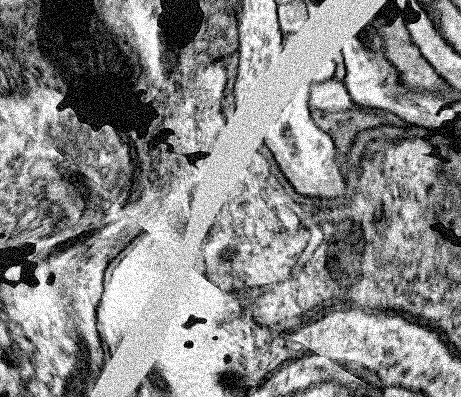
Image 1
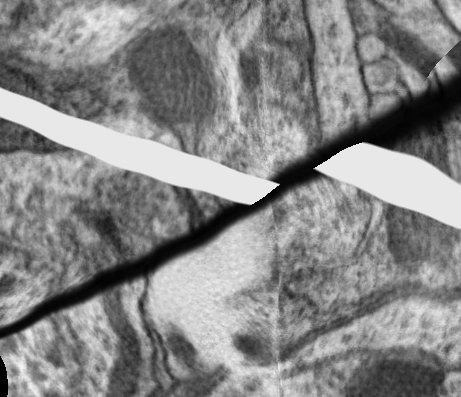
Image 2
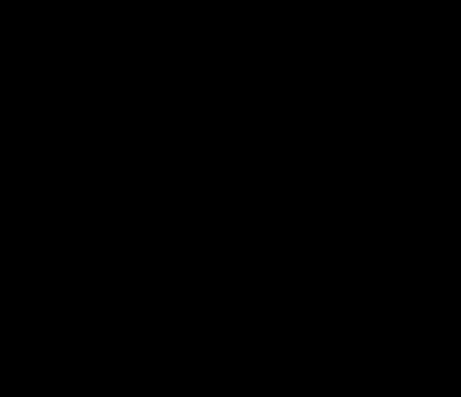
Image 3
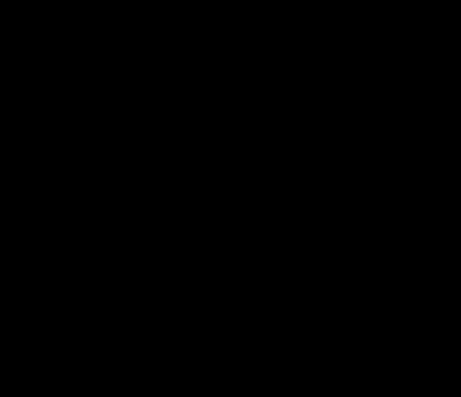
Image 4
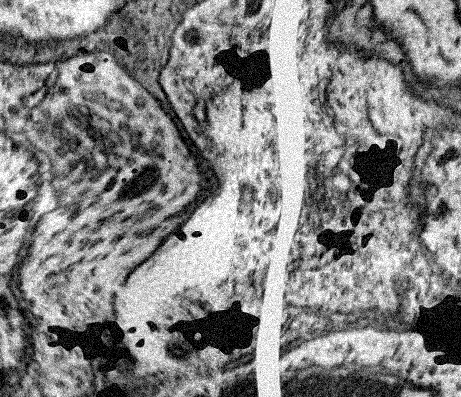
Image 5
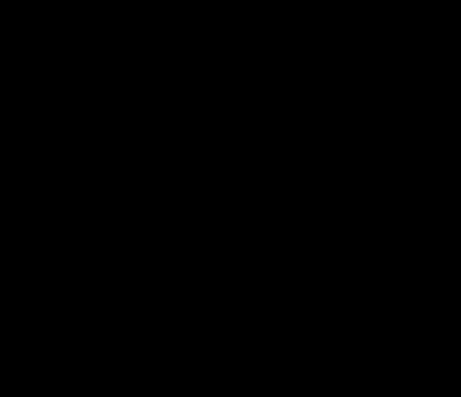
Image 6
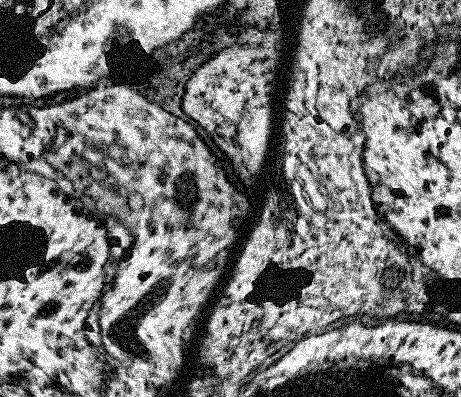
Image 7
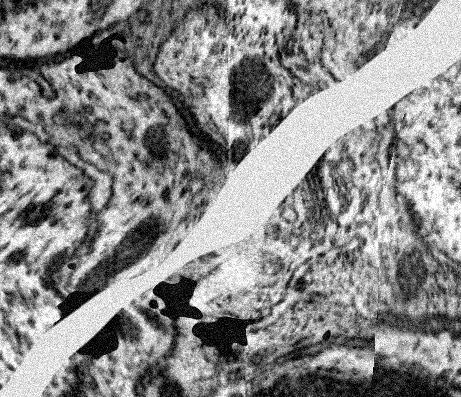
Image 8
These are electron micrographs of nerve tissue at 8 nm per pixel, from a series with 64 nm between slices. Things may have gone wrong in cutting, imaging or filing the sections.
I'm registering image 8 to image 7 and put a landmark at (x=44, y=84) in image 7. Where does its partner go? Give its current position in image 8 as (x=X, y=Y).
(x=31, y=44)

